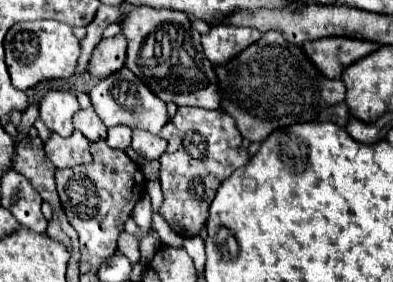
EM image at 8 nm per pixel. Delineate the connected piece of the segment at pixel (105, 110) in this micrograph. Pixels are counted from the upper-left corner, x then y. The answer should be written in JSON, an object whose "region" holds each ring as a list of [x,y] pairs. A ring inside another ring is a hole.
{"region":[[[121,68],[119,72],[99,80],[97,86],[89,92],[89,98],[91,98],[95,112],[99,114],[99,118],[103,120],[103,124],[107,128],[123,124],[123,126],[131,126],[131,128],[149,130],[151,134],[159,134],[159,130],[169,122],[167,104],[161,98],[157,98],[143,82],[133,78],[129,68]]]}

